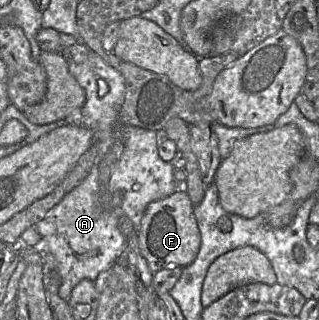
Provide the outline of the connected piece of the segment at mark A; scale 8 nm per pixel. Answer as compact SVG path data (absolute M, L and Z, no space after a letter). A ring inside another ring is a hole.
M90 50L90 54L88 59L80 64L76 63L68 63L69 64L69 71L75 77L75 79L78 81L78 83L83 87L83 89L86 91L86 101L85 104L82 107L82 115L83 115L83 126L89 128L93 134L94 134L94 143L97 145L97 156L94 161L94 165L89 173L89 175L80 183L77 187L75 187L72 191L67 193L63 199L55 205L42 219L39 221L35 228L39 232L39 234L42 237L42 246L37 249L42 249L45 254L47 254L45 263L44 263L44 275L45 275L45 292L46 292L46 275L48 274L49 270L56 270L60 276L61 284L59 287L59 296L64 299L68 300L73 288L83 279L88 279L94 282L94 280L97 278L97 276L104 270L108 269L112 264L114 264L120 256L122 256L126 249L126 238L121 233L121 231L118 228L118 220L121 216L125 215L130 218L132 221L134 227L138 229L141 223L141 219L143 217L143 214L146 210L146 207L149 203L153 201L157 201L160 199L163 199L165 197L170 196L173 194L178 188L179 184L174 179L174 168L170 162L164 161L159 153L158 153L158 146L159 142L161 140L161 133L158 133L153 130L147 130L135 126L130 125L123 125L120 124L118 121L119 113L121 111L122 105L125 100L125 91L126 91L126 84L124 77L122 74L116 70L114 67L107 64L104 59L102 59L97 53ZM104 80L109 85L109 91L108 93L100 97L98 93L98 81Z

